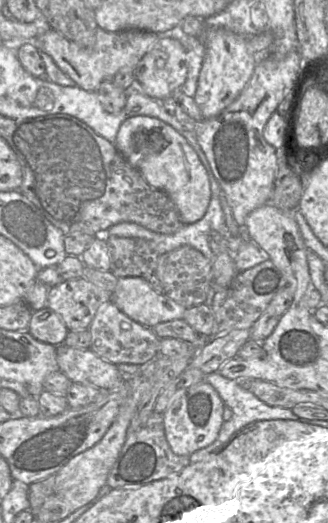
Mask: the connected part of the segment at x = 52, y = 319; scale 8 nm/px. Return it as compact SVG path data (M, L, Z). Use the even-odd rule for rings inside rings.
M49 307L33 311L29 323L29 333L35 339L58 346L64 343L68 332L61 317Z

